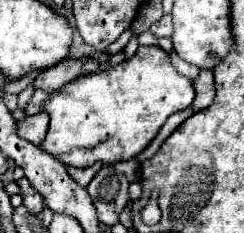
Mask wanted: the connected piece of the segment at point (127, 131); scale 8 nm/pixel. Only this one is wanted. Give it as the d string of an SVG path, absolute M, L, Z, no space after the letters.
M139 47L137 53L101 73L93 73L89 77L83 77L81 81L73 81L73 85L65 85L61 93L53 93L49 101L45 101L43 109L51 117L51 125L47 131L45 141L41 143L41 149L63 161L65 165L73 167L89 167L95 161L101 163L117 163L127 161L131 157L137 157L159 133L163 123L169 115L187 109L195 99L193 83L179 75L175 67L169 61L169 55L159 47Z

